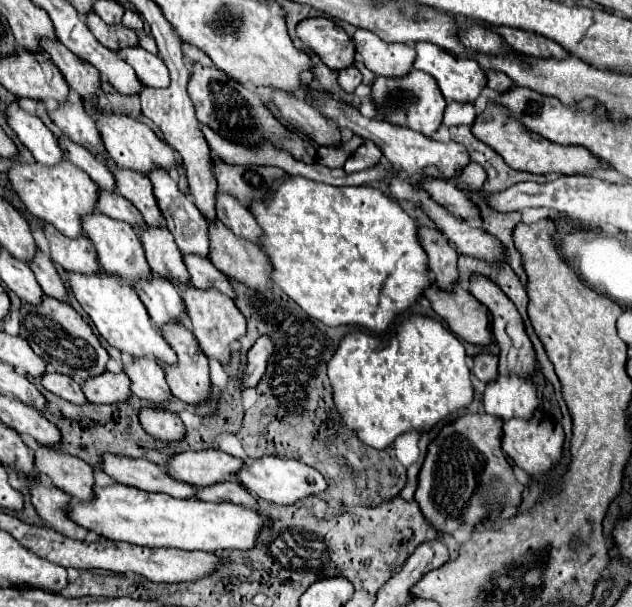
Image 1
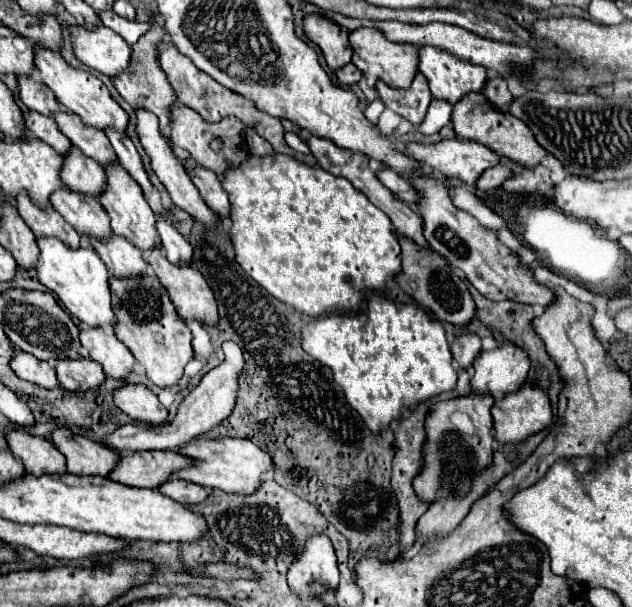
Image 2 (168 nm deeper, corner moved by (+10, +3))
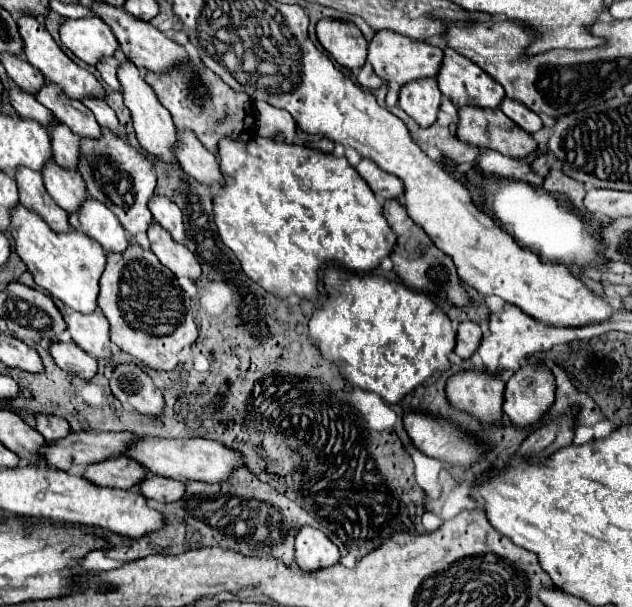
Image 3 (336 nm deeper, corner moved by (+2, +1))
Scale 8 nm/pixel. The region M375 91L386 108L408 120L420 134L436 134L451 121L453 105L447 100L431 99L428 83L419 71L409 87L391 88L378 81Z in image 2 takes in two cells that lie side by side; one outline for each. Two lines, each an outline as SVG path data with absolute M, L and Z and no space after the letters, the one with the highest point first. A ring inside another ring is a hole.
M418 71L414 75L409 87L391 88L385 82L378 81L375 85L375 91L383 101L386 108L397 112L411 126L421 125L427 109L429 109L431 95L425 76Z
M431 99L427 115L416 130L423 135L436 134L451 121L452 113L453 105L447 100Z

